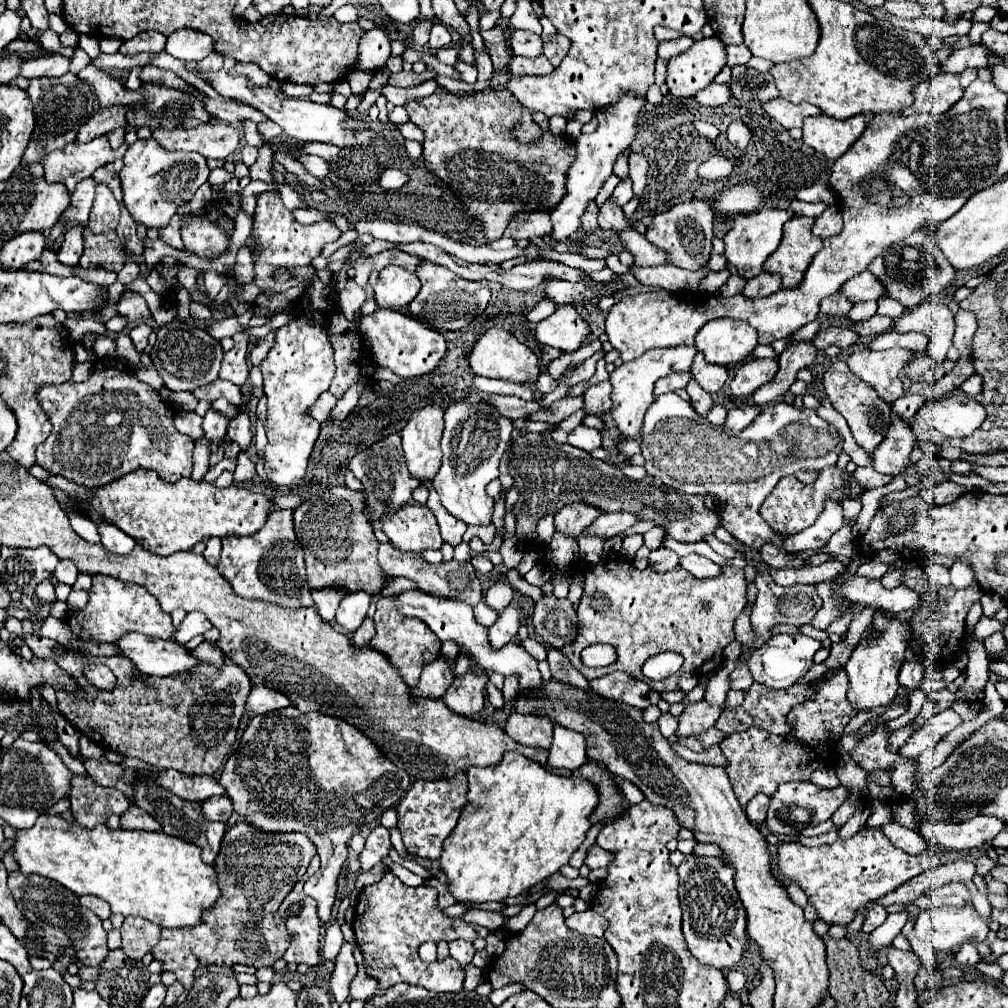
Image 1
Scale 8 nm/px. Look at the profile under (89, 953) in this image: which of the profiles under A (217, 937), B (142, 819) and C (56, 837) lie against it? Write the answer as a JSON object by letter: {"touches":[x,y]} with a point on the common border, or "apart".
{"A":"apart","B":"apart","C":{"touches":[51,880]}}

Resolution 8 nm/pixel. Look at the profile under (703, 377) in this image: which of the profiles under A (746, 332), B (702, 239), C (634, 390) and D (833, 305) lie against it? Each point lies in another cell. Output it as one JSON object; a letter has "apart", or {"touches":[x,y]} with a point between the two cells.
{"A":{"touches":[709,362]},"B":"apart","C":{"touches":[692,360]},"D":"apart"}

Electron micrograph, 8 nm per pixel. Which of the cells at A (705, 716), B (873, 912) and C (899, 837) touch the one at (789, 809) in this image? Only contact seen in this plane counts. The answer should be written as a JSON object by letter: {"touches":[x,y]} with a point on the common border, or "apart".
{"A":"apart","B":"apart","C":"apart"}

